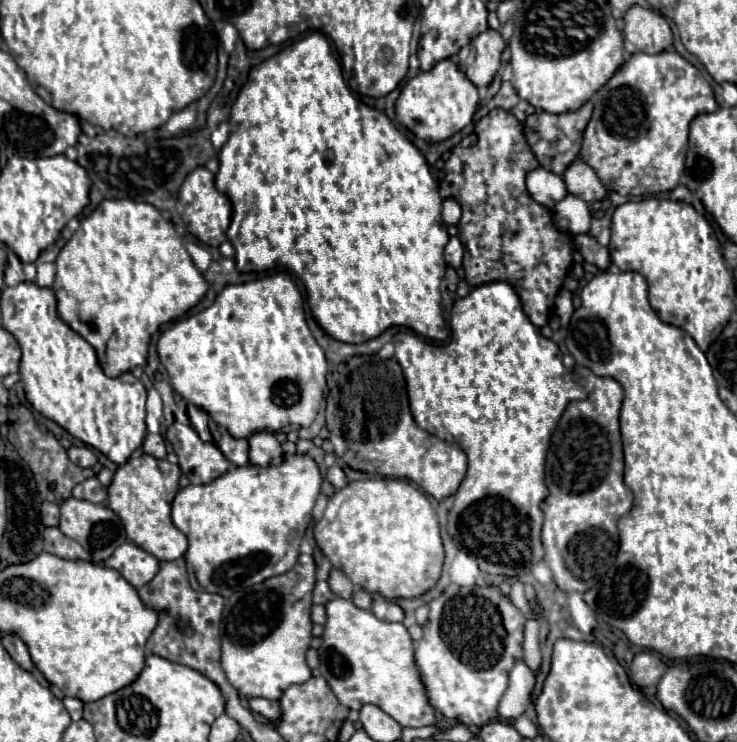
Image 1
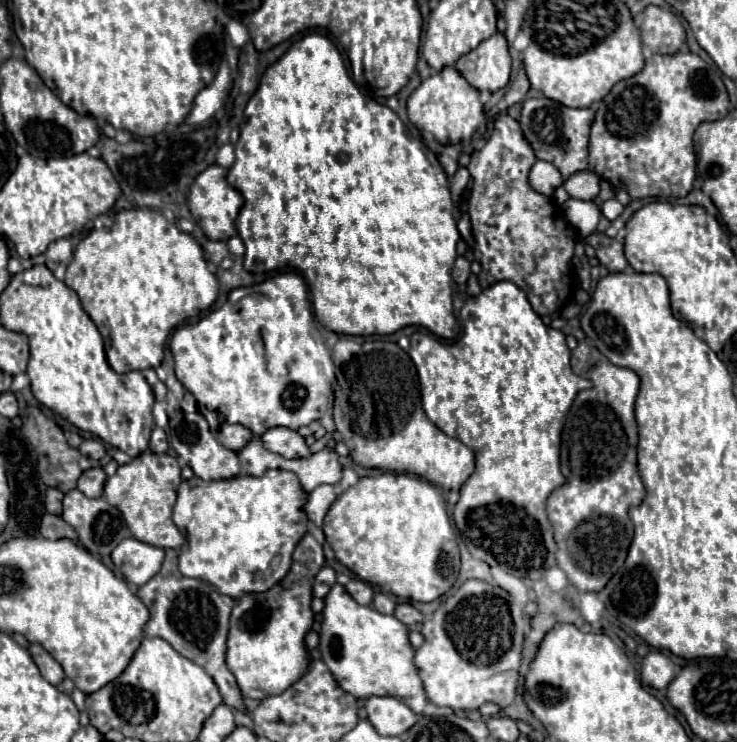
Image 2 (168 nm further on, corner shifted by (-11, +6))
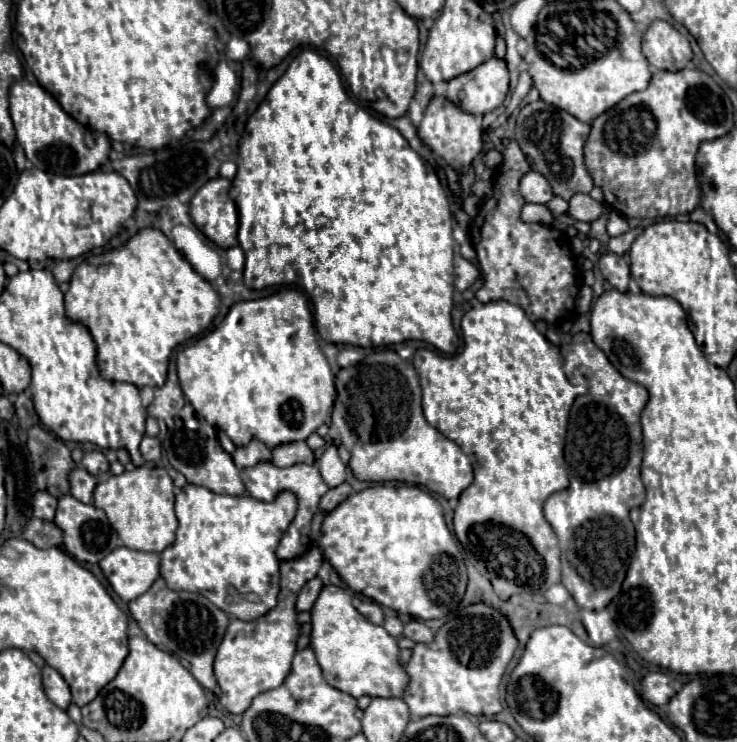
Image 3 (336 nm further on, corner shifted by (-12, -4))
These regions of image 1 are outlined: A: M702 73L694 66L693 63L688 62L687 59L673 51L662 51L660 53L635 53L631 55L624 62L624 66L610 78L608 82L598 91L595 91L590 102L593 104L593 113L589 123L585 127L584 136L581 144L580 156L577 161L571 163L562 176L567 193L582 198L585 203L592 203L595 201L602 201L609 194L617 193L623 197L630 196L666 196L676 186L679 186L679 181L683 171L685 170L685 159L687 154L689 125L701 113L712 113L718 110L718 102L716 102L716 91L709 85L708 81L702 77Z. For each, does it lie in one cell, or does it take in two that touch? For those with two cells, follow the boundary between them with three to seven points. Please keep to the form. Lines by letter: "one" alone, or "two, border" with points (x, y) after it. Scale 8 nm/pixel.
A: two, border (579, 158), (592, 169), (609, 193)

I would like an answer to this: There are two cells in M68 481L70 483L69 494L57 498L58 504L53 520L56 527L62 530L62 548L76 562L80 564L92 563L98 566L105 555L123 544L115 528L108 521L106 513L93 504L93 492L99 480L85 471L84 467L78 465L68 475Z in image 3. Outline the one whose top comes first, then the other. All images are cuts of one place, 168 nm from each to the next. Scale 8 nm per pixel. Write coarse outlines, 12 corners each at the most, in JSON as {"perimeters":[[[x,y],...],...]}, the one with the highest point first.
{"perimeters":[[[78,465],[68,475],[69,495],[93,504],[99,480]],[[57,498],[62,548],[96,566],[123,546],[104,511]]]}

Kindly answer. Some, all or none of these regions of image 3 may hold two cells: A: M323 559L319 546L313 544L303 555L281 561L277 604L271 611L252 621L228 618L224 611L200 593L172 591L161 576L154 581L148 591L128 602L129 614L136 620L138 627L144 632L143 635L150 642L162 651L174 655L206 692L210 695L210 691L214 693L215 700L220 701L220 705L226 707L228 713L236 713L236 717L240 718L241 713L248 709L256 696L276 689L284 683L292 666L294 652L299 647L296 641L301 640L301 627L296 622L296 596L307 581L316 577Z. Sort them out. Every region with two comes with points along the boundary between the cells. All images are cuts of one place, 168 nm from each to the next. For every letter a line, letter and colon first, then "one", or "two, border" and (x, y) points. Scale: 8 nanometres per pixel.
A: two, border (231, 619), (213, 656), (213, 675), (220, 691), (215, 697)

